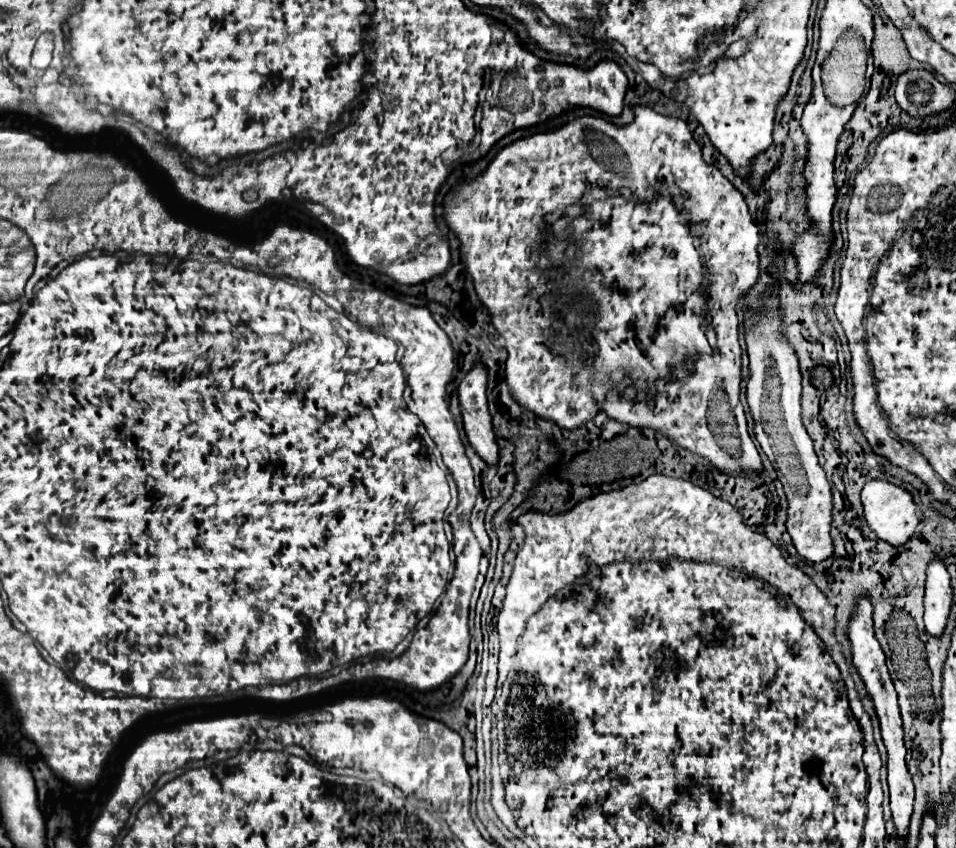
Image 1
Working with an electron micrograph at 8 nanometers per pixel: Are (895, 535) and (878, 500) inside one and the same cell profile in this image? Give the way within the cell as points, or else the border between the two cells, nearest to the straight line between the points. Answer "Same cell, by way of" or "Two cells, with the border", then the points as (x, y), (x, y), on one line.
Same cell, by way of (884, 518)

